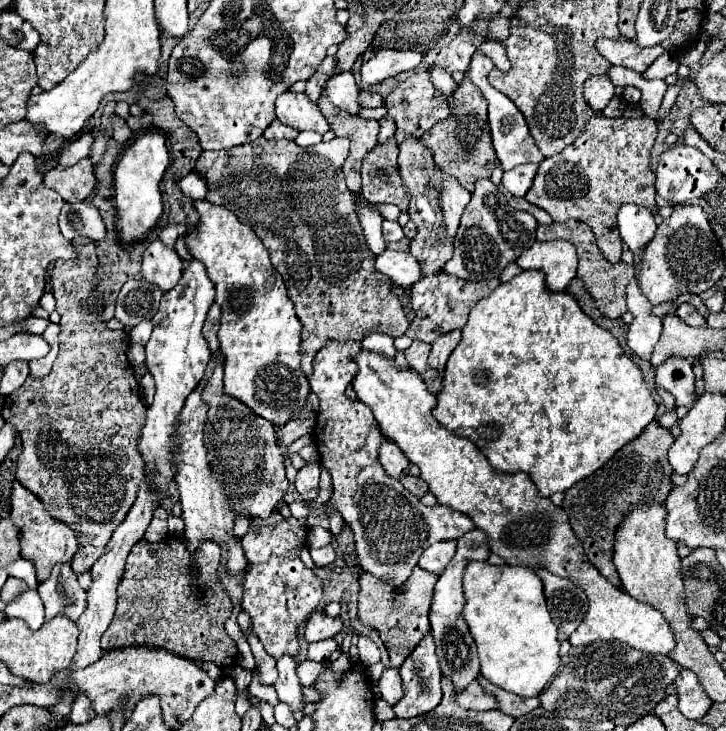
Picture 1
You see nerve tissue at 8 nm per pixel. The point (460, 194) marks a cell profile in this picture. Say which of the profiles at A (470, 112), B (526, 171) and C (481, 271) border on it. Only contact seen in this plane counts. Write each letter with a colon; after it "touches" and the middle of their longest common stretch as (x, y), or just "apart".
A: touches (457, 181)
B: apart
C: touches (462, 214)

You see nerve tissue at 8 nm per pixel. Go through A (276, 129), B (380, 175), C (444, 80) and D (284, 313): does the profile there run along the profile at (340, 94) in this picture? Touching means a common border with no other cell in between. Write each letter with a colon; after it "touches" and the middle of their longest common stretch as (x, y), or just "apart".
A: apart
B: apart
C: apart
D: apart

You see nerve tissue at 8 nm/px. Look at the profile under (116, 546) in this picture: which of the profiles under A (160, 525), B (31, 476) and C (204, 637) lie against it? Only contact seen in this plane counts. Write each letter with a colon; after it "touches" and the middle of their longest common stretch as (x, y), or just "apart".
A: touches (150, 521)
B: touches (118, 524)
C: touches (117, 596)

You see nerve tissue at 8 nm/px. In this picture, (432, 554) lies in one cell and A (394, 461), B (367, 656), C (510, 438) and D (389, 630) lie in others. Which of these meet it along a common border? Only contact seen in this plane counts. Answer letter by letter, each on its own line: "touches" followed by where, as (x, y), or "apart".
A: apart
B: apart
C: apart
D: touches (427, 570)

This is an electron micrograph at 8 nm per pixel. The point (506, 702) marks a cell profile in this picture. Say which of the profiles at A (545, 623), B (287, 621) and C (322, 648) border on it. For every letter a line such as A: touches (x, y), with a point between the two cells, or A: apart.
A: touches (505, 689)
B: apart
C: apart

